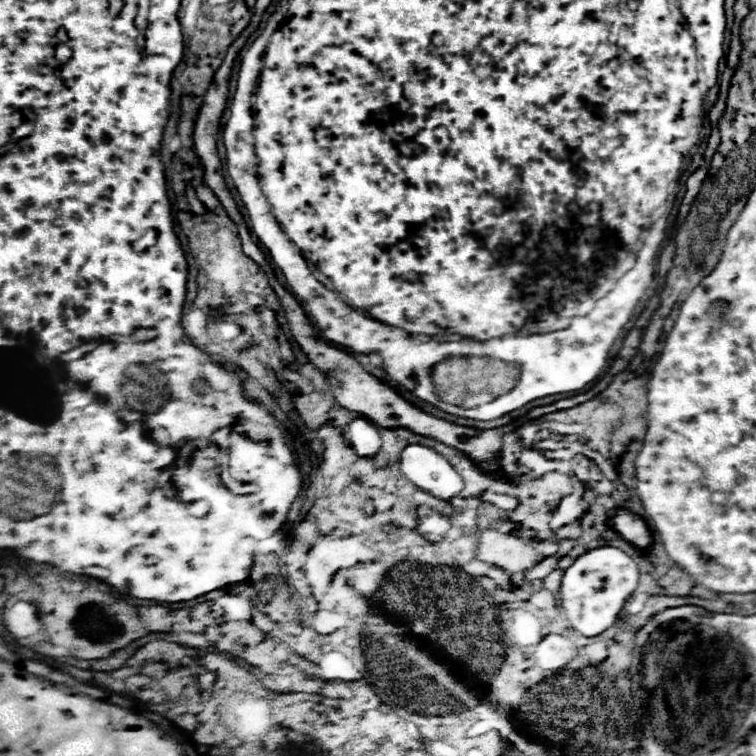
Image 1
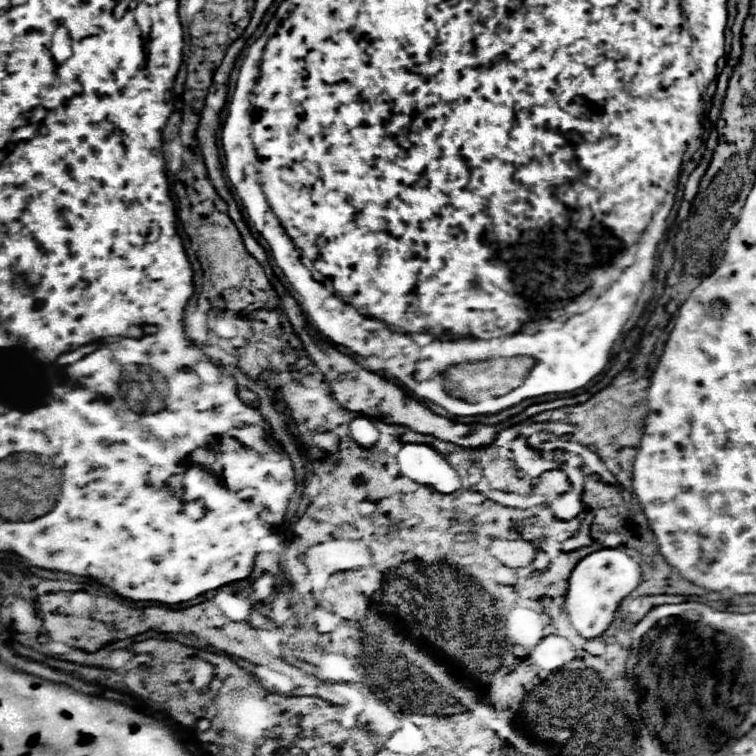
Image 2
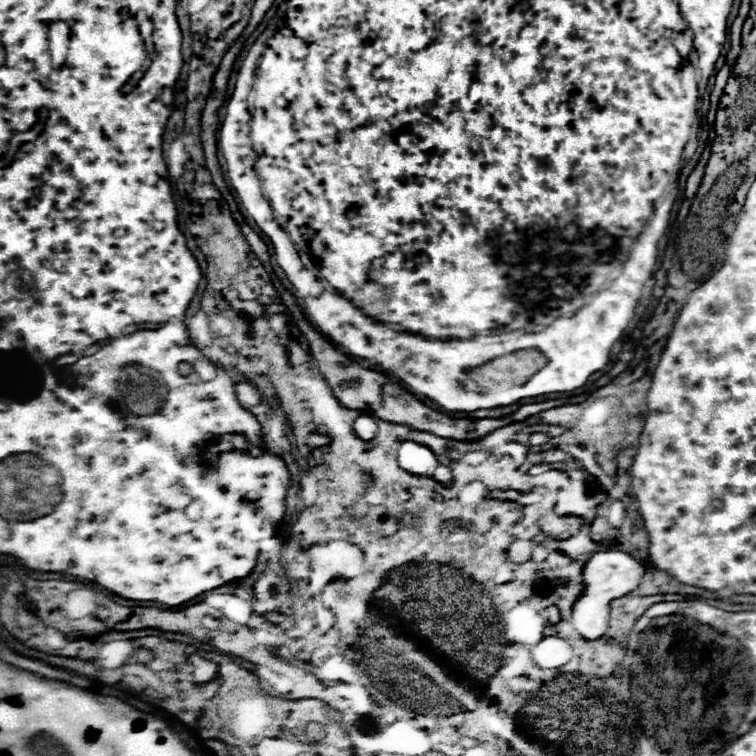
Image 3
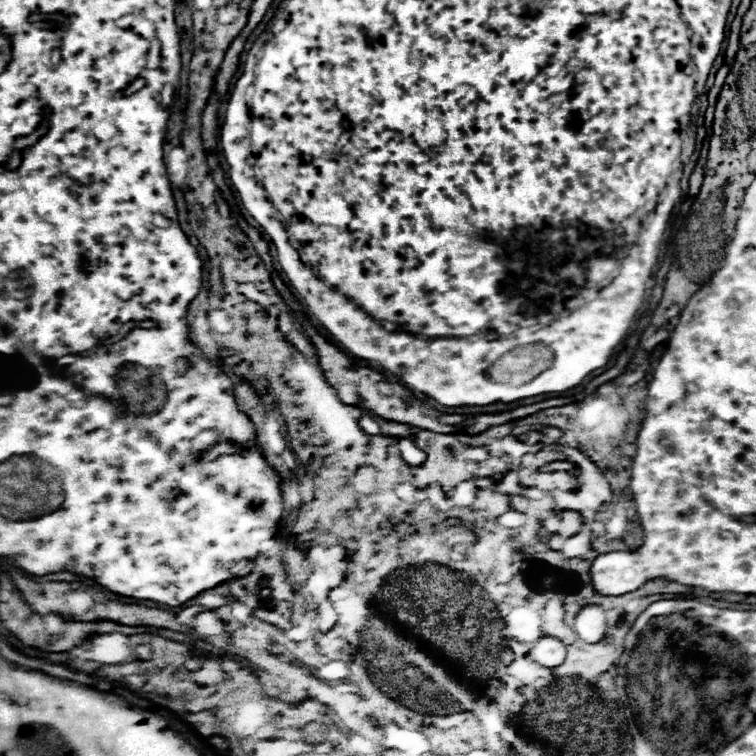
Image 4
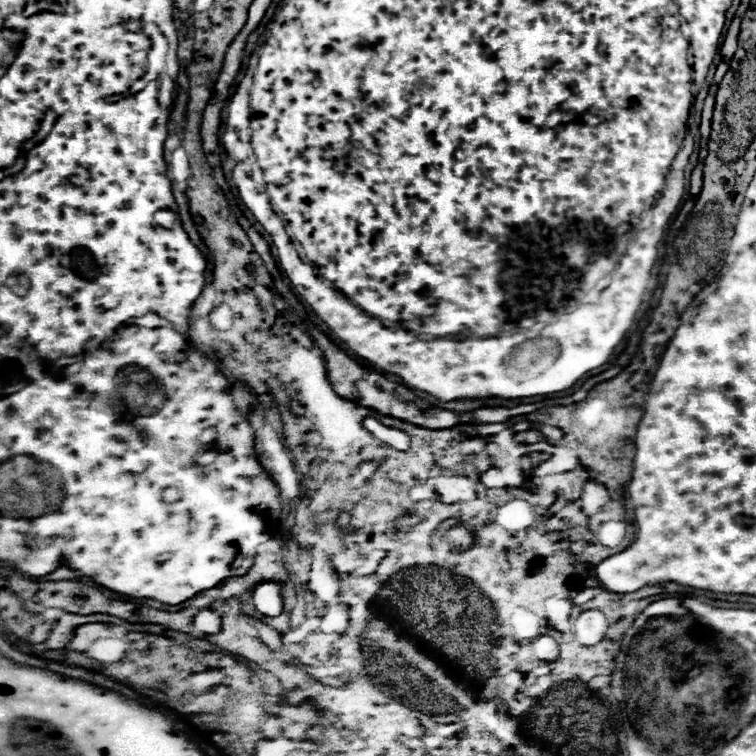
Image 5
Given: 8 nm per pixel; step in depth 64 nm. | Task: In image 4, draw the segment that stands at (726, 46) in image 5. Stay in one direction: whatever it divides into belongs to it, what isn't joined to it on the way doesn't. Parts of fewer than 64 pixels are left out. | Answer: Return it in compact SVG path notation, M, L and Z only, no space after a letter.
M732 22L732 30L730 30L730 38L728 38L728 50L726 50L726 60L728 64L734 60L736 52L738 52L738 36L740 34L740 22Z

